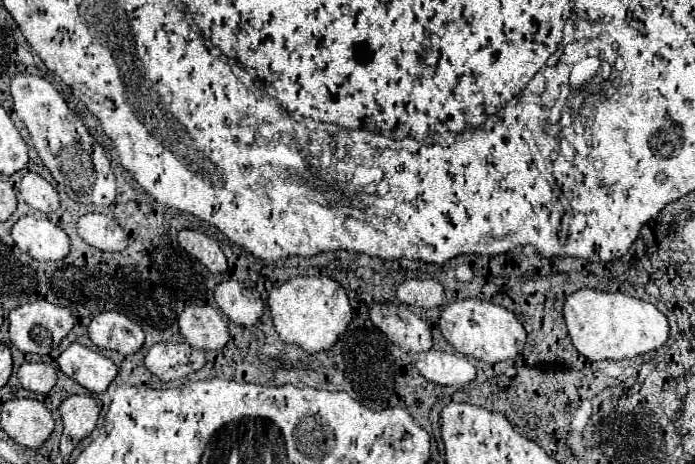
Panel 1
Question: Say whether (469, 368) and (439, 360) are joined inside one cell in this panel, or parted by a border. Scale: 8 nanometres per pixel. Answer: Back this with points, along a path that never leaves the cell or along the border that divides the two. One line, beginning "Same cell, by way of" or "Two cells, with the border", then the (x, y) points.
Same cell, by way of (442, 371)

